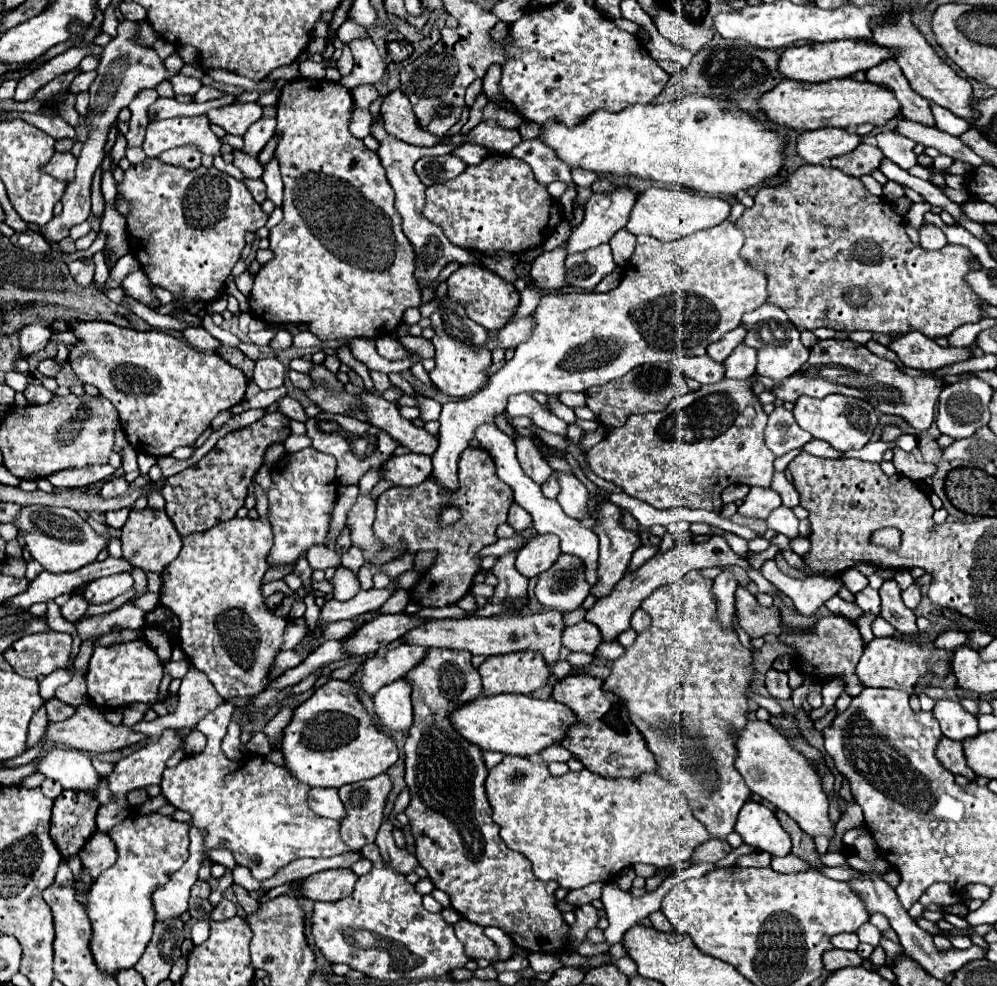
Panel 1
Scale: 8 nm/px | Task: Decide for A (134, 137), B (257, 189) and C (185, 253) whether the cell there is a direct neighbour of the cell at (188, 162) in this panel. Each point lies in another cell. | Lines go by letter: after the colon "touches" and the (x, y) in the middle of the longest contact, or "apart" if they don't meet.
A: apart
B: apart
C: touches (177, 165)

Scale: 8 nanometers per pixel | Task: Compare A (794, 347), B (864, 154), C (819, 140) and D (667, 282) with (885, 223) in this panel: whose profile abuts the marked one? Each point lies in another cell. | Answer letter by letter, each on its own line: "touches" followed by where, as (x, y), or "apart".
A: touches (783, 313)
B: touches (842, 170)
C: touches (817, 163)
D: touches (749, 263)

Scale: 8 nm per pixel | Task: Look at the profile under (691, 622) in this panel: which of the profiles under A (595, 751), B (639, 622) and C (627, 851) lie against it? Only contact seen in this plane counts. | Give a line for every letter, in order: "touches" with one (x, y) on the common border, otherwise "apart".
A: touches (633, 723)
B: touches (650, 620)
C: touches (687, 802)

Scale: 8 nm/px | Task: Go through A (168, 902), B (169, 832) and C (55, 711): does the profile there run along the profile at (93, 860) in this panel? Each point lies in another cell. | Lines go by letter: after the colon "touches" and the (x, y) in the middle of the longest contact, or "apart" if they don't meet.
A: apart
B: touches (116, 855)
C: apart

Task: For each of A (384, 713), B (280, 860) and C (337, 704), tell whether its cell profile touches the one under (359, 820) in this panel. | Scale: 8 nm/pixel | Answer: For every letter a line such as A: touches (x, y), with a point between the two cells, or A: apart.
A: apart
B: touches (342, 838)
C: touches (362, 780)

